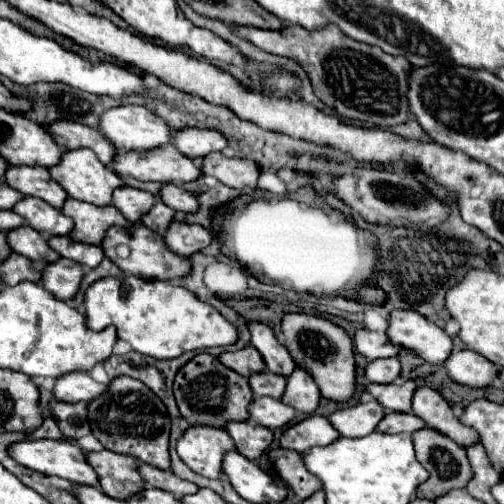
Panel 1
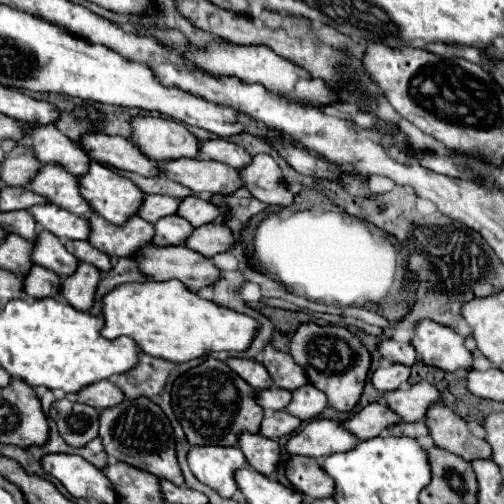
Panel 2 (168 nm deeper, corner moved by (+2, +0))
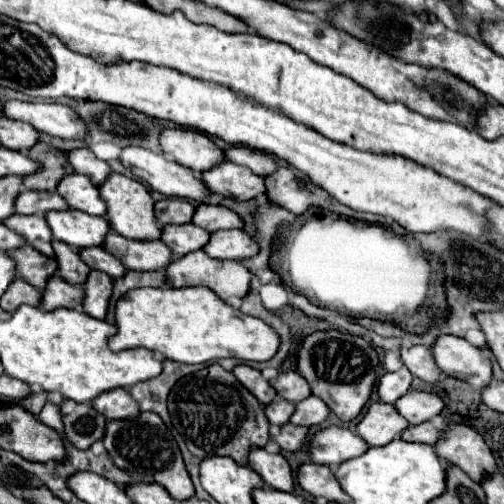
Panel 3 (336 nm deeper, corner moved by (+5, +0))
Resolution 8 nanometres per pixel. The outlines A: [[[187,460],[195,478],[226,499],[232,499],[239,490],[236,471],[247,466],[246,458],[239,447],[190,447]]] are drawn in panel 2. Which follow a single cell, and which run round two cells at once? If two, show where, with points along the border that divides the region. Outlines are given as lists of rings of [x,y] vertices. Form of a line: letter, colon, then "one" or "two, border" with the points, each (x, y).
A: one

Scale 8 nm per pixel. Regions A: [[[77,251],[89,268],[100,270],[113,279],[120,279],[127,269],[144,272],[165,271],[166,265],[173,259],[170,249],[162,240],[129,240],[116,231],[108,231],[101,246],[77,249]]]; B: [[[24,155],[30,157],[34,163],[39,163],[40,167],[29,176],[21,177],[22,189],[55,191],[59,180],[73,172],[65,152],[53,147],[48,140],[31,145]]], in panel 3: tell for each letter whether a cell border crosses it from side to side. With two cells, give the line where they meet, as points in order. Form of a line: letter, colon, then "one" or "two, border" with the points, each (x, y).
A: two, border (100, 246), (112, 253), (127, 268)
B: one

